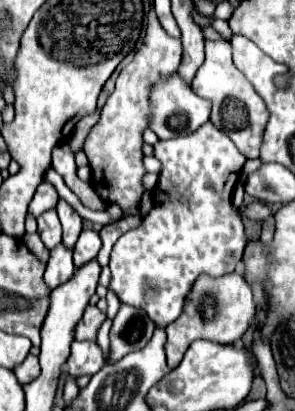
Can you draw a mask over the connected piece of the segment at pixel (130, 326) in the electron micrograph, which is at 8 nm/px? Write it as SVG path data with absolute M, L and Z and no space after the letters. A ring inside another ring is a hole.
M122 303L110 329L110 361L114 363L124 355L142 349L150 341L154 329L156 323L146 313L142 313L142 309Z

